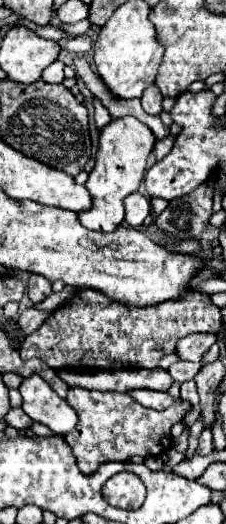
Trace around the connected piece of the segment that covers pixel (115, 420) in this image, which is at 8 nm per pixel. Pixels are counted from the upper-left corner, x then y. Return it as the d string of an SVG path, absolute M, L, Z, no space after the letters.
M70 387L66 401L78 413L78 425L64 439L72 447L78 469L84 475L96 473L96 469L108 461L128 461L134 455L160 455L166 447L170 447L170 427L182 421L190 411L188 401L180 401L164 411L156 411L136 403L128 393L108 393L84 387Z

